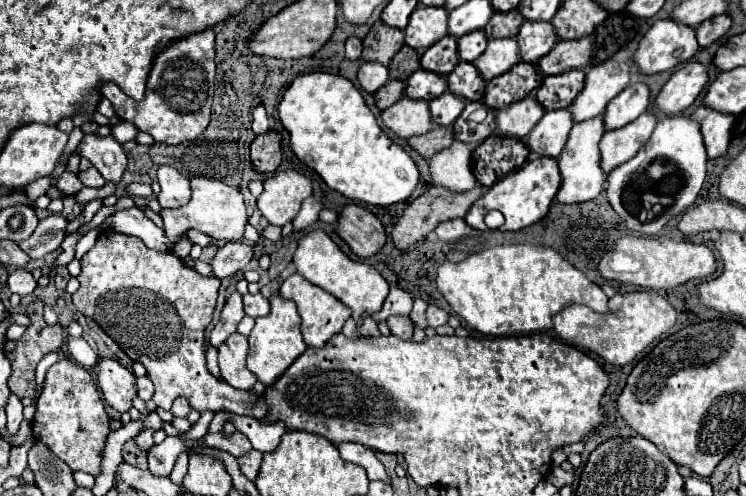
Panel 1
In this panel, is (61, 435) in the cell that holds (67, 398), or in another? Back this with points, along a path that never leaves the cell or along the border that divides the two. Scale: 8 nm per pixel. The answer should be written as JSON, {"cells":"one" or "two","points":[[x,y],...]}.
{"cells":"one","points":[[63,417]]}

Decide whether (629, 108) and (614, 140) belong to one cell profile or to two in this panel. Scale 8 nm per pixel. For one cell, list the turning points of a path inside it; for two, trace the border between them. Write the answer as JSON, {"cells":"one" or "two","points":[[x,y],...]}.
{"cells":"two","points":[[606,132],[620,129],[637,119],[637,117],[640,117],[641,113],[651,110]]}

